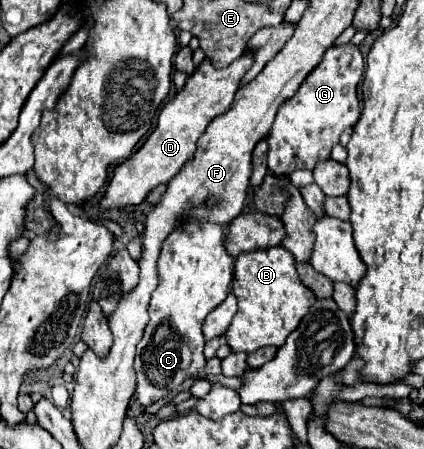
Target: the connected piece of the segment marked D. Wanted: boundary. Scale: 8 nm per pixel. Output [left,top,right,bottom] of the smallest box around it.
[100,53,254,209]

